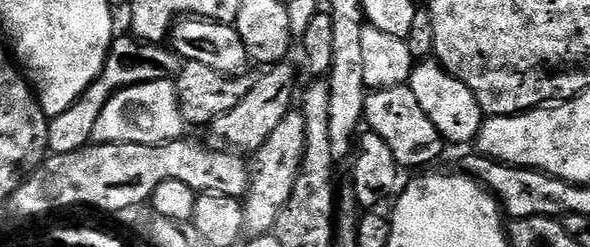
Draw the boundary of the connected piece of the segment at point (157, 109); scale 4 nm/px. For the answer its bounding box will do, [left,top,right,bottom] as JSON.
[92,81,186,144]

